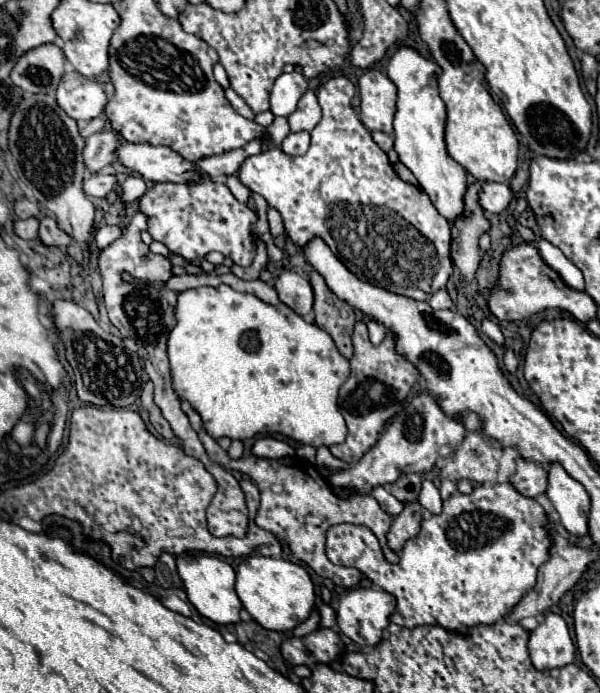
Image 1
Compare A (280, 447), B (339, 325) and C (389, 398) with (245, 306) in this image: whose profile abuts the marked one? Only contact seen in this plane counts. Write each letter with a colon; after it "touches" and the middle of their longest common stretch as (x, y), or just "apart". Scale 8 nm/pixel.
A: touches (272, 435)
B: touches (332, 339)
C: touches (340, 411)

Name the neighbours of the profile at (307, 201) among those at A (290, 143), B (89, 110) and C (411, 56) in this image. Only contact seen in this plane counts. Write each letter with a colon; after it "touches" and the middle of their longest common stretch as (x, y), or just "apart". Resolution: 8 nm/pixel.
A: touches (301, 154)
B: apart
C: touches (433, 204)

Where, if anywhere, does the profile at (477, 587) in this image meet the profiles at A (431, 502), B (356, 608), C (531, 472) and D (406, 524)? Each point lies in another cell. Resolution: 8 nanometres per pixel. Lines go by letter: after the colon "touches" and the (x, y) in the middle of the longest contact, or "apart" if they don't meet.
A: touches (439, 512)
B: touches (390, 594)
C: touches (520, 492)
D: touches (412, 538)

